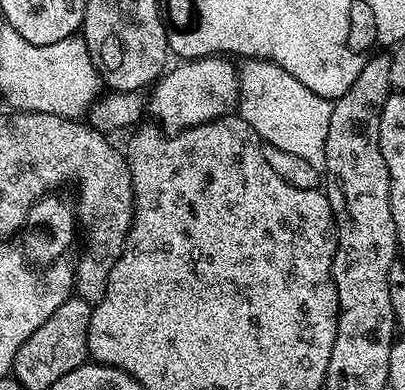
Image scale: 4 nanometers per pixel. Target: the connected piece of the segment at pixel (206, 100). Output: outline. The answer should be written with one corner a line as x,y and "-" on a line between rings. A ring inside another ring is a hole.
209,57
206,59
189,59
177,62
177,67
165,70
164,74
156,80
150,91
150,98
146,107
157,124
162,125
163,130
168,133
184,131
194,125
209,123
215,119
221,119
223,115
233,114
237,110
240,101
240,72
237,64
228,57

